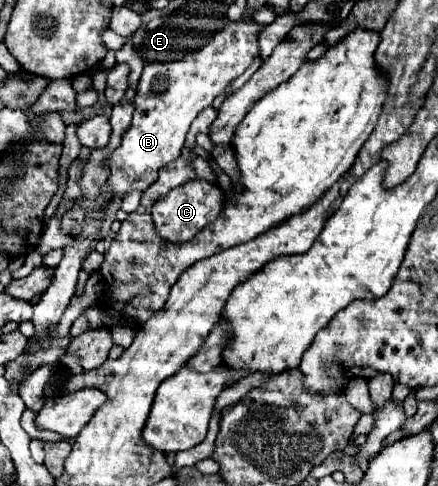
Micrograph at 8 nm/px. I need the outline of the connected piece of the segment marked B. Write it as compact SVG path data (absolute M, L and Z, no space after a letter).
M255 20L227 22L223 30L199 50L189 52L179 62L145 64L143 76L135 94L135 112L129 130L123 134L121 146L109 156L111 176L103 194L107 198L115 194L127 194L131 190L145 192L149 184L157 180L159 168L181 156L185 136L197 114L211 106L211 102L227 88L227 84L239 78L255 62L263 62L259 50L259 32L265 26Z

